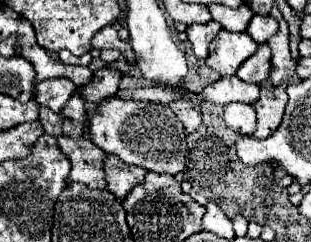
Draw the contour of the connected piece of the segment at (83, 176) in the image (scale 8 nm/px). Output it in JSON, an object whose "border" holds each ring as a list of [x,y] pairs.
{"border":[[[58,136],[58,146],[62,152],[68,156],[72,170],[68,180],[72,182],[82,182],[88,188],[106,188],[106,178],[104,178],[104,160],[106,152],[100,150],[94,142],[88,138],[72,140],[66,136]]]}

